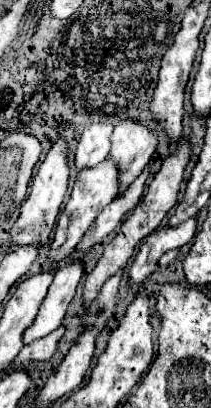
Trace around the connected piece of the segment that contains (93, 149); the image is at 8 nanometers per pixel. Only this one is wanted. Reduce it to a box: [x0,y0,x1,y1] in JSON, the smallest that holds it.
[75,123,113,173]

